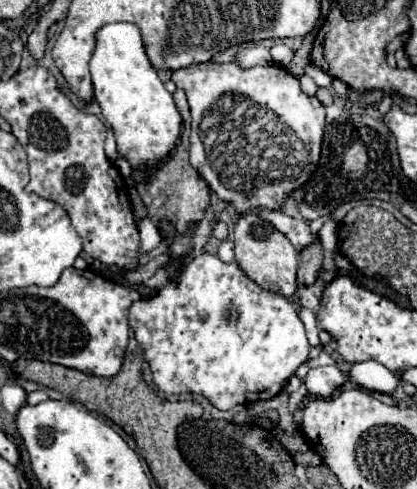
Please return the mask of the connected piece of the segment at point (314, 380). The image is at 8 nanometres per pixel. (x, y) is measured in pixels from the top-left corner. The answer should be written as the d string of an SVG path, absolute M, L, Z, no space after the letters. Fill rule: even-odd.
M335 365L309 369L309 373L305 377L305 385L309 389L309 395L313 395L313 397L329 397L343 383L345 383L345 375Z

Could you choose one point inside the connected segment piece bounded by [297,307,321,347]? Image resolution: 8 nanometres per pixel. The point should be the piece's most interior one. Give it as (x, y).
(305, 315)

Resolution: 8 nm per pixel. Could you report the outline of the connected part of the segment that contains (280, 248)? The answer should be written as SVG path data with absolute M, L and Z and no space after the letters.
M257 213L241 215L235 225L235 259L237 265L245 271L249 279L253 279L259 287L273 291L283 297L293 297L297 291L297 251L291 241L277 231L269 221L265 221Z

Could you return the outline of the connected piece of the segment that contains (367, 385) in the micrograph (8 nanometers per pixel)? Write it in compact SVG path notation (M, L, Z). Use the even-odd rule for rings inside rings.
M363 361L355 363L349 369L349 377L367 391L379 391L379 393L391 393L397 385L397 375L385 369L377 361Z

